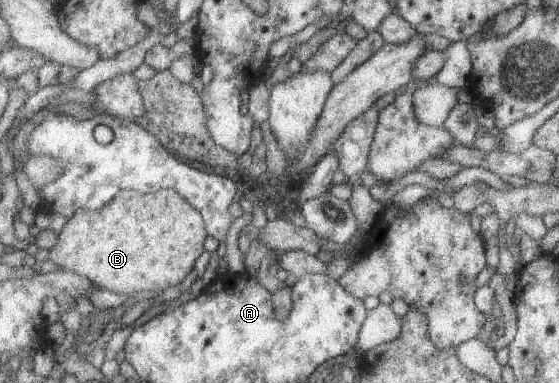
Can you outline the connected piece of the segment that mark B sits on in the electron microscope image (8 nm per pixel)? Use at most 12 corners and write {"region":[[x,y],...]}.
{"region":[[176,189],[79,208],[48,260],[126,297],[182,284],[207,224]]}

